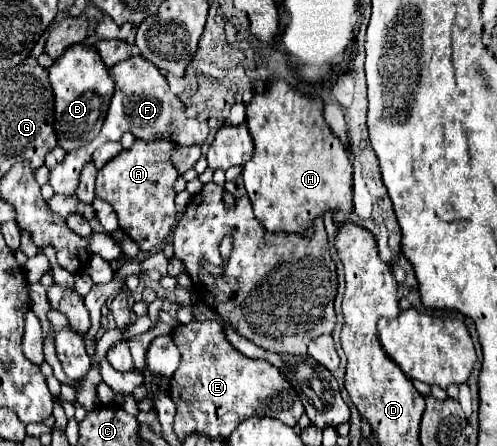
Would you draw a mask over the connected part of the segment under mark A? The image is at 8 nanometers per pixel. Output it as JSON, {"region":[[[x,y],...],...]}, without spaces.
{"region":[[[136,140],[130,150],[122,150],[98,172],[96,196],[114,208],[118,216],[118,226],[124,230],[126,236],[136,240],[140,250],[152,250],[172,230],[176,218],[176,192],[172,186],[178,178],[178,172],[170,160],[170,152],[174,148],[176,144],[170,140]]]}

